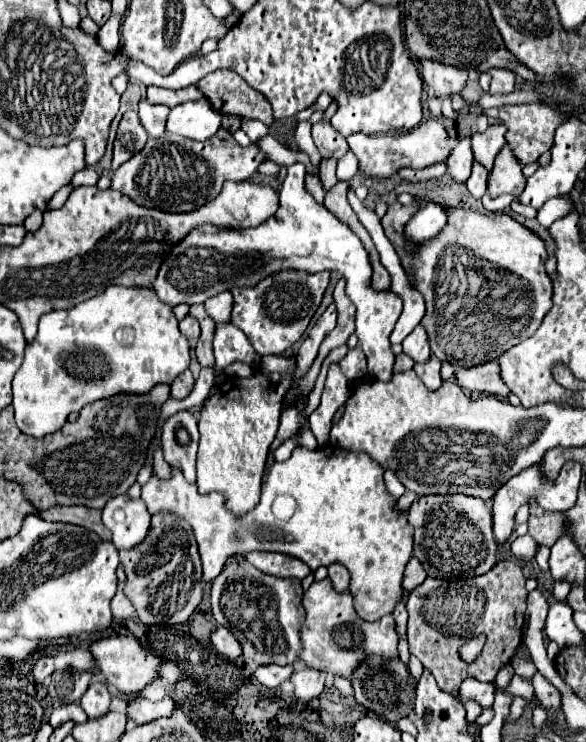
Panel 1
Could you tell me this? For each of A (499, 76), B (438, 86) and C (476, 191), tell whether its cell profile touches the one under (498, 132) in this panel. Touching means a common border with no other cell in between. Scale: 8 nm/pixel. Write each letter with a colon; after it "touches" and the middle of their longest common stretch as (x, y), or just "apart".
A: apart
B: apart
C: touches (482, 165)

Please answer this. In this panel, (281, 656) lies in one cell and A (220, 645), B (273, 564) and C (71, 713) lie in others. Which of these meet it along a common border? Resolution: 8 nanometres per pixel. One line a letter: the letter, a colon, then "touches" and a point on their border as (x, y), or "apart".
A: touches (232, 634)
B: touches (278, 577)
C: apart

